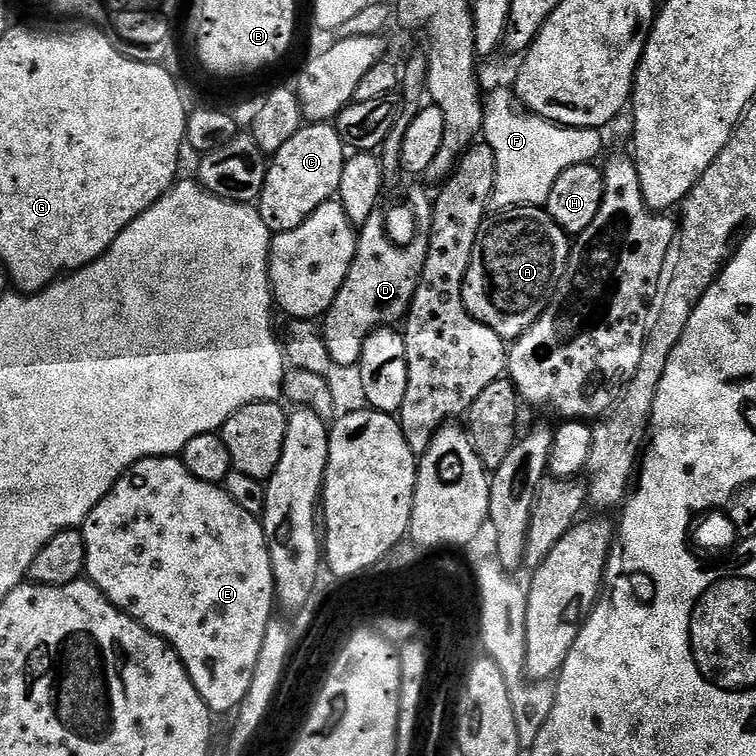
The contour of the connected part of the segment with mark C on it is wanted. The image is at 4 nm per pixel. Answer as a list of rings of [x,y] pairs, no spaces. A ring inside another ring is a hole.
[[[308,122],[300,127],[298,132],[284,146],[270,156],[266,182],[262,186],[262,194],[258,201],[258,211],[262,222],[266,222],[269,232],[285,232],[294,230],[294,226],[302,226],[318,206],[327,200],[333,199],[340,191],[342,182],[342,166],[346,159],[346,142],[338,134],[335,123]]]

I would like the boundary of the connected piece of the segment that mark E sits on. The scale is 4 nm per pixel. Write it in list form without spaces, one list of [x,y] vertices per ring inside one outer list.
[[[149,456],[137,459],[134,466],[130,466],[118,477],[116,484],[90,510],[82,525],[84,545],[86,546],[87,579],[99,588],[101,594],[116,608],[122,609],[131,620],[136,620],[144,628],[148,628],[155,636],[162,636],[164,641],[176,649],[180,661],[186,666],[198,694],[212,709],[213,713],[231,713],[237,709],[250,688],[254,678],[255,663],[258,661],[262,642],[269,635],[268,623],[272,620],[272,606],[277,603],[276,584],[271,568],[271,556],[264,527],[261,521],[252,513],[247,513],[221,485],[202,482],[186,470],[183,459],[176,456]]]

